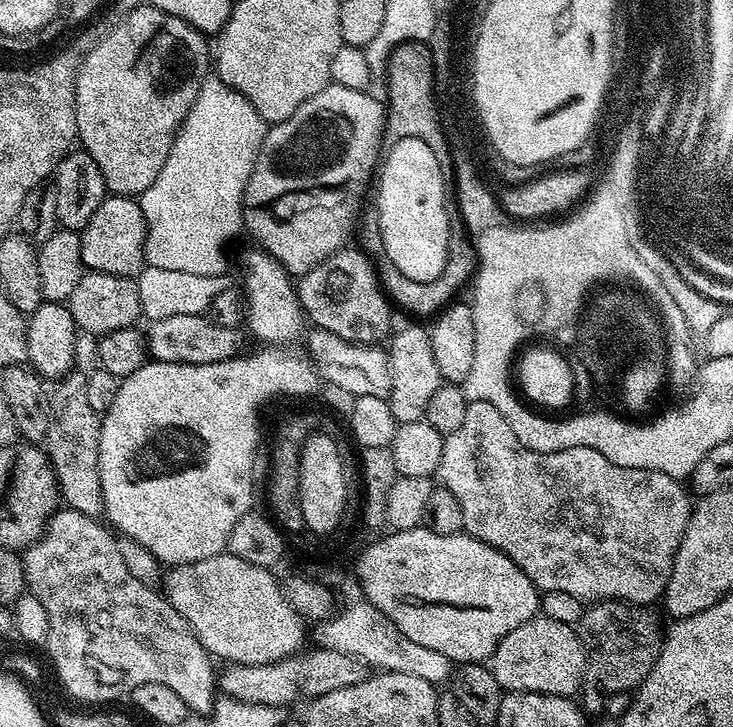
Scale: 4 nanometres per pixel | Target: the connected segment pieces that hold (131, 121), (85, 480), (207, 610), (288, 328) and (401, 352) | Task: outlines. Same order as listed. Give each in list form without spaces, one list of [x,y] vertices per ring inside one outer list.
[[[144,2],[139,8],[130,10],[122,19],[115,21],[112,29],[80,61],[80,68],[76,71],[76,93],[74,94],[76,135],[83,151],[87,152],[90,158],[94,158],[98,170],[102,170],[104,187],[111,195],[139,197],[140,193],[145,192],[152,185],[154,178],[158,178],[158,170],[162,170],[172,149],[172,143],[176,140],[176,131],[184,124],[186,114],[190,114],[190,110],[194,106],[194,98],[198,98],[198,90],[203,86],[205,80],[209,79],[210,44],[209,41],[207,44],[204,40],[207,40],[205,33],[190,26],[190,22],[186,22],[174,14],[166,14],[162,10],[152,7],[151,3]]]
[[[73,370],[58,380],[49,393],[50,400],[50,429],[44,442],[46,454],[52,463],[56,475],[57,487],[61,497],[73,511],[86,516],[97,517],[103,511],[103,496],[100,488],[100,468],[97,466],[100,453],[100,414],[91,409],[87,401],[85,371]]]
[[[221,554],[197,560],[194,564],[173,567],[169,572],[172,573],[168,581],[166,576],[162,584],[166,599],[172,603],[174,610],[178,610],[178,614],[182,614],[182,618],[186,618],[198,642],[202,642],[208,655],[217,661],[224,660],[228,664],[269,664],[294,656],[305,647],[306,621],[285,598],[281,581],[276,581],[269,569],[254,566],[237,556]]]
[[[255,251],[244,256],[242,297],[246,305],[246,325],[264,344],[288,344],[299,338],[300,331],[302,336],[306,325],[297,285],[290,273],[269,252]]]
[[[420,322],[408,323],[412,324],[406,325],[405,328],[397,327],[386,344],[388,365],[392,375],[392,388],[388,391],[386,399],[390,410],[394,410],[397,425],[423,420],[426,406],[430,406],[430,398],[434,395],[434,390],[438,390],[442,383],[434,359],[434,350],[430,346],[429,329],[425,325],[423,328],[420,325],[423,323]]]

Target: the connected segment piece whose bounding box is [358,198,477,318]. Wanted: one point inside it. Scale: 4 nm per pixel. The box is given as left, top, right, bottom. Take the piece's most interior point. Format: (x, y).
(419, 299)

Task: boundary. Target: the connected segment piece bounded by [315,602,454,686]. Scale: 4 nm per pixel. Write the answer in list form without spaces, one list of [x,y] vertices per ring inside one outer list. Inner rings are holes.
[[[367,602],[359,603],[352,604],[349,608],[341,607],[327,620],[319,621],[315,625],[315,643],[338,650],[347,656],[355,656],[363,664],[368,665],[369,669],[410,674],[423,678],[433,686],[440,686],[444,679],[447,681],[453,675],[454,665],[450,658],[446,658],[446,654],[438,654],[438,650],[429,650],[428,647],[421,646],[419,642],[406,638],[406,634],[402,634],[398,626],[394,626],[394,622],[390,622],[390,618],[382,614],[382,610],[378,610],[373,604]]]

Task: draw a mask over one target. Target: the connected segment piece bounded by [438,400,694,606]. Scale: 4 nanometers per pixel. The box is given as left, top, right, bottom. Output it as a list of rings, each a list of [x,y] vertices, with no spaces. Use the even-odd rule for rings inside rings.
[[[469,400],[466,406],[466,415],[458,430],[454,430],[444,438],[442,446],[442,462],[438,473],[438,480],[443,487],[458,498],[458,506],[462,506],[464,519],[464,532],[475,538],[494,546],[499,552],[505,552],[516,565],[522,569],[534,582],[541,593],[552,590],[562,590],[583,602],[599,602],[601,600],[619,600],[621,604],[635,604],[637,606],[652,606],[663,597],[666,582],[672,573],[674,558],[678,554],[678,546],[682,542],[682,534],[686,534],[686,526],[692,517],[693,501],[688,501],[689,493],[679,479],[667,476],[658,470],[642,470],[641,468],[627,468],[626,466],[611,465],[612,472],[564,472],[565,453],[539,452],[530,450],[518,442],[518,434],[506,422],[506,418],[498,410],[498,406],[490,406],[490,402]]]

